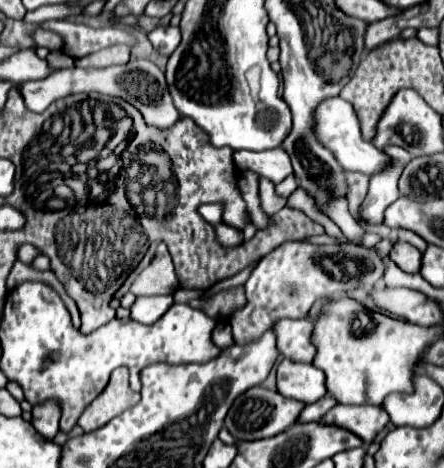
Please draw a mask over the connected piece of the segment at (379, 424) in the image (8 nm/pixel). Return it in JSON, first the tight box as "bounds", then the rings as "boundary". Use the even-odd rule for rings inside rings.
{"bounds":[321,404,389,444],"boundary":[[[335,404],[321,420],[321,424],[331,424],[345,428],[359,436],[365,444],[371,444],[373,438],[383,430],[383,426],[389,422],[387,416],[383,416],[383,410],[379,406],[345,406]]]}

